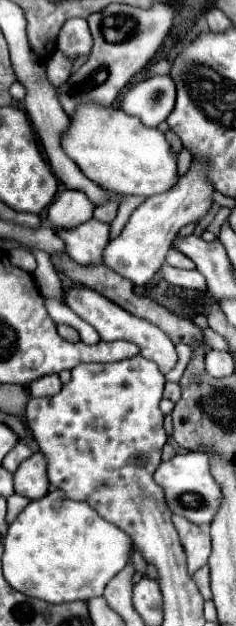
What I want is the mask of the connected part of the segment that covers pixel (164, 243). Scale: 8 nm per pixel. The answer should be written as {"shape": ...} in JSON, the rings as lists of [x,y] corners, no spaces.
{"shape":[[[193,161],[187,175],[183,175],[179,183],[171,187],[171,191],[149,197],[131,213],[129,223],[125,225],[121,235],[113,239],[103,251],[105,267],[123,275],[133,285],[145,285],[165,263],[165,255],[171,249],[171,241],[179,233],[179,229],[207,215],[207,211],[213,205],[211,193],[213,193],[213,185],[207,179],[205,165],[199,161]]]}

